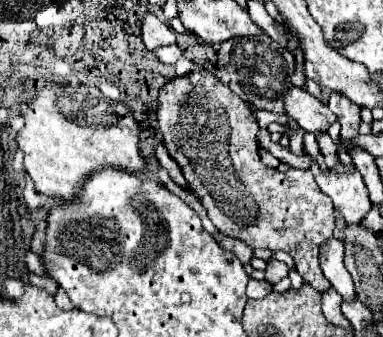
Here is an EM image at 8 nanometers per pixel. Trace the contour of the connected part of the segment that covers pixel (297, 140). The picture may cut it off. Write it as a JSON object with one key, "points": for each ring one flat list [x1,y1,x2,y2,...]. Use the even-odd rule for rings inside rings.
{"points":[[298,129,294,135,292,135,292,139,290,139,290,151,292,153,296,153,296,155,304,155,304,131,302,129]]}

